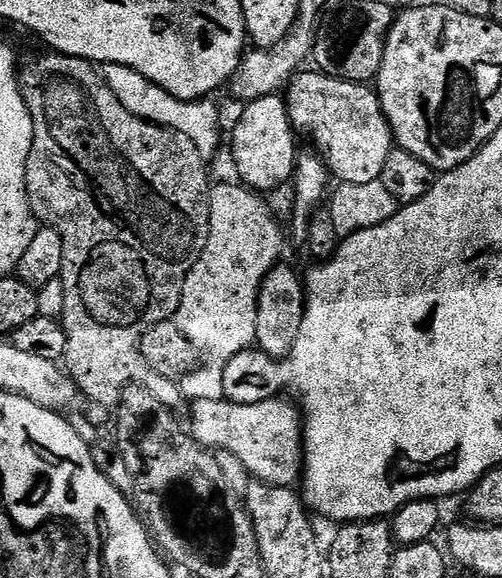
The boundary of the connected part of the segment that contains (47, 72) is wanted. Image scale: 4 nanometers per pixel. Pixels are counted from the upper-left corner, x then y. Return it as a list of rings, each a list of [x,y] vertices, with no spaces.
[[[44,50],[41,56],[36,56],[33,60],[23,61],[22,67],[18,72],[20,78],[20,89],[24,94],[24,101],[30,110],[30,118],[34,122],[34,138],[32,139],[32,149],[28,155],[26,162],[26,186],[28,187],[28,201],[32,207],[32,213],[37,218],[41,225],[50,226],[54,230],[58,230],[58,234],[62,234],[62,242],[64,243],[64,261],[62,262],[62,270],[60,271],[60,281],[66,286],[66,310],[62,317],[62,323],[66,330],[66,350],[64,351],[64,358],[62,361],[63,367],[66,369],[69,376],[76,384],[77,389],[81,393],[84,392],[89,396],[89,401],[92,404],[101,404],[102,407],[109,410],[115,409],[119,405],[124,389],[129,388],[132,384],[141,384],[146,390],[150,390],[150,394],[154,394],[154,398],[158,398],[158,402],[162,402],[173,410],[179,409],[179,404],[182,404],[182,397],[180,394],[179,383],[175,380],[168,380],[165,376],[158,375],[154,370],[150,370],[150,366],[146,362],[146,358],[142,358],[140,353],[140,339],[145,336],[150,330],[150,326],[154,326],[163,320],[171,320],[176,315],[176,311],[180,309],[180,303],[184,297],[184,287],[186,286],[186,278],[190,269],[196,265],[198,258],[202,258],[202,250],[206,250],[206,242],[210,238],[210,206],[208,201],[210,199],[210,183],[208,184],[208,176],[210,180],[210,168],[207,168],[206,157],[200,152],[199,146],[194,142],[190,142],[190,138],[186,138],[186,134],[178,134],[178,130],[173,128],[160,128],[157,124],[146,122],[142,118],[138,118],[134,114],[130,114],[130,110],[126,110],[126,106],[122,106],[122,102],[118,102],[118,98],[114,98],[114,90],[110,90],[107,80],[104,79],[101,69],[93,64],[90,60],[84,60],[81,56],[67,56],[61,52],[54,52],[51,50]]]

